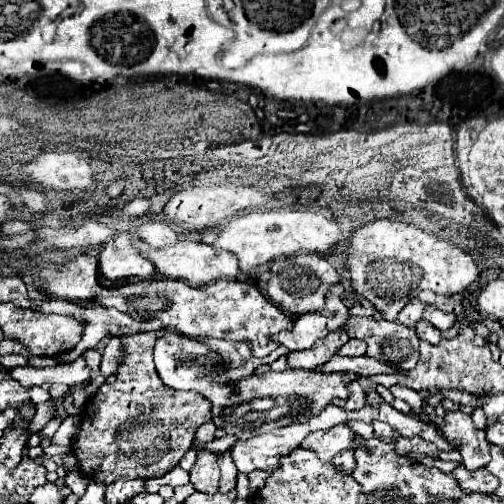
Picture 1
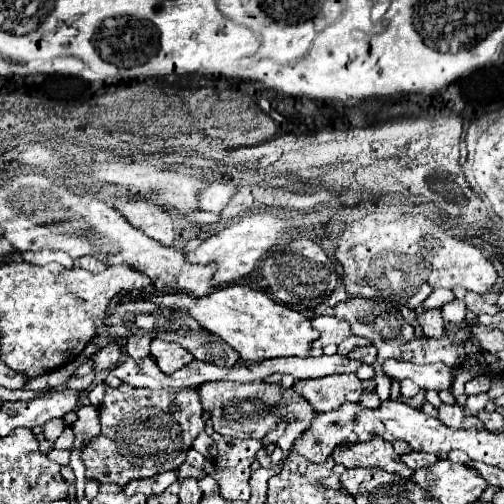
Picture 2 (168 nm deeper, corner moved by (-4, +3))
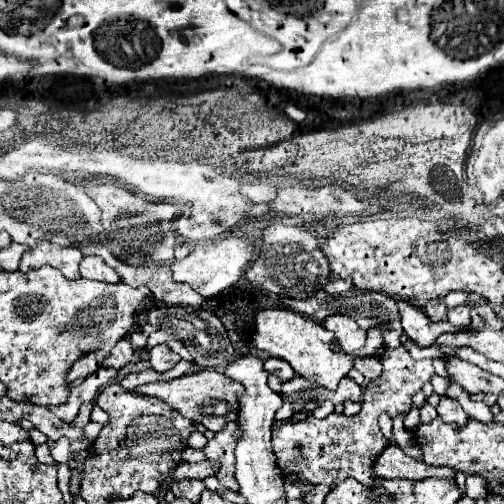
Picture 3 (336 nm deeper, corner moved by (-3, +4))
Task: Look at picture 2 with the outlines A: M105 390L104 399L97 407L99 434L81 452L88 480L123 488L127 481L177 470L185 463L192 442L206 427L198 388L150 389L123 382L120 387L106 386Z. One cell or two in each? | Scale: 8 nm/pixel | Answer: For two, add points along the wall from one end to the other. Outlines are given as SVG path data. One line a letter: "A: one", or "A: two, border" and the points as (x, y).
A: one

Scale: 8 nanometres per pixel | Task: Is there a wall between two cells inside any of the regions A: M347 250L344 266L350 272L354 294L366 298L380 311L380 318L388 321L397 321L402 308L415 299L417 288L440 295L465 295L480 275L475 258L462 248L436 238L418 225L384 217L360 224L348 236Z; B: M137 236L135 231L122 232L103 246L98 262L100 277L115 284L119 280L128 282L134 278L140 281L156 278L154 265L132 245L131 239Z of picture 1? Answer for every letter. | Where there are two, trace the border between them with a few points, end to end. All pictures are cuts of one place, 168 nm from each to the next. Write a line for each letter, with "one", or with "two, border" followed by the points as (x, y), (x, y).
A: one
B: one

